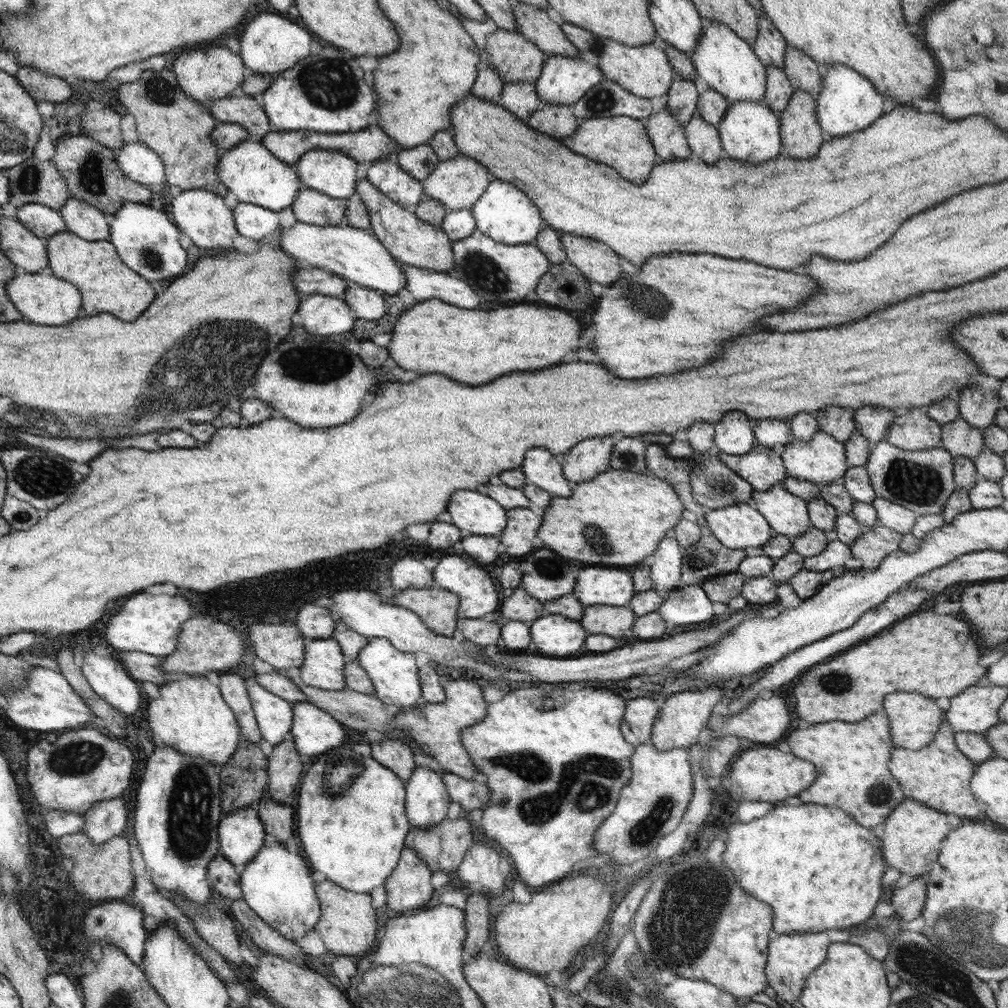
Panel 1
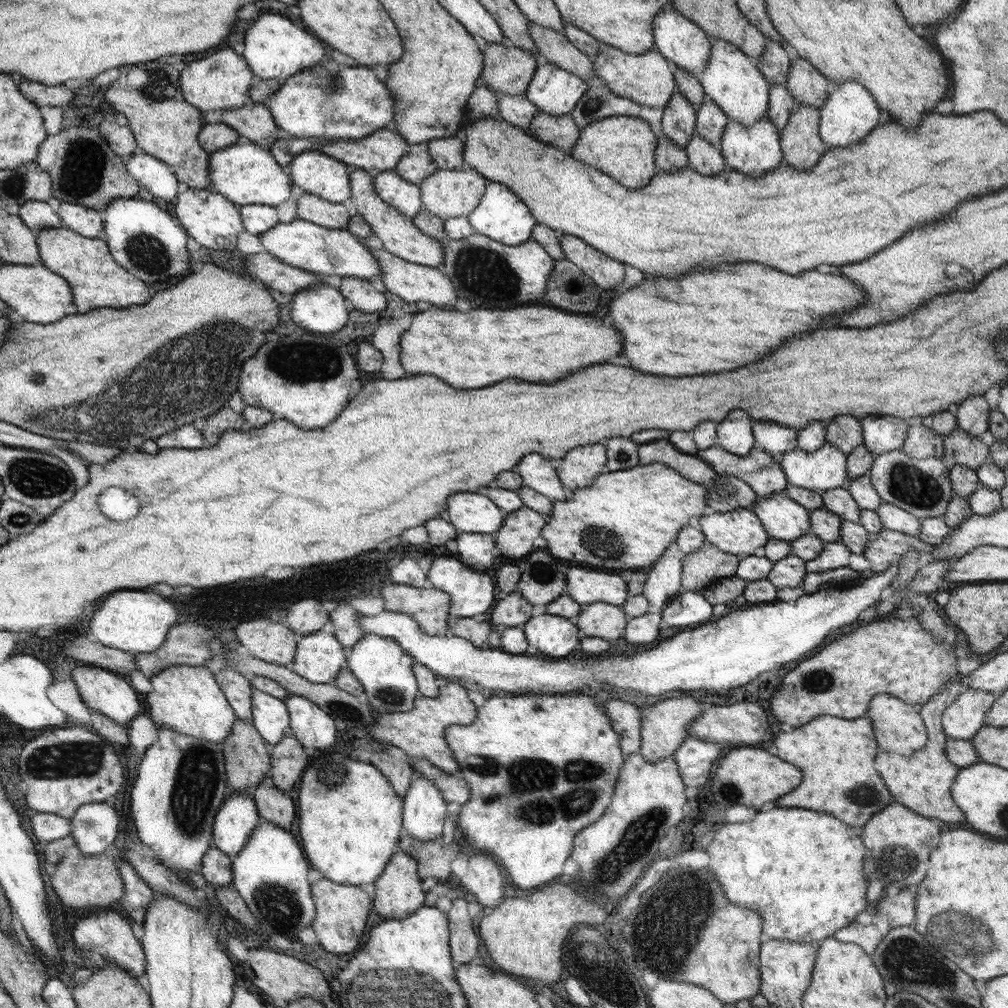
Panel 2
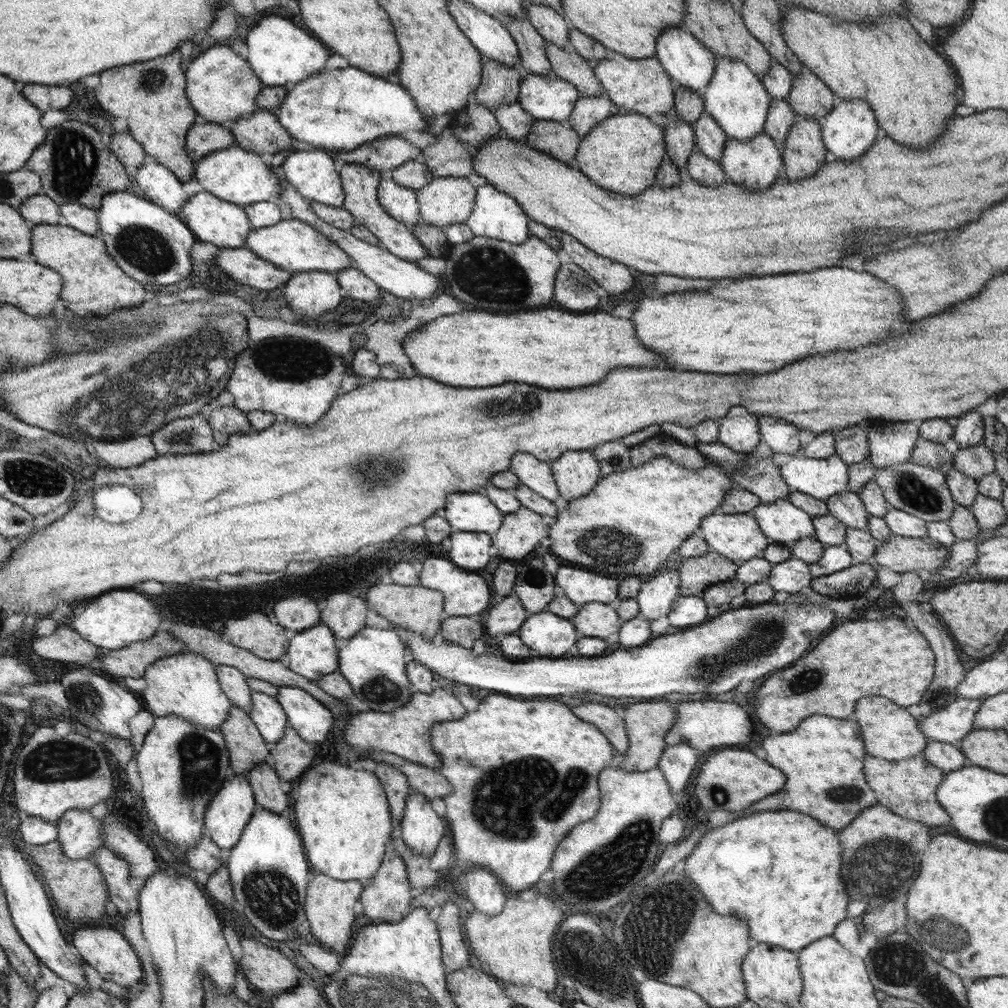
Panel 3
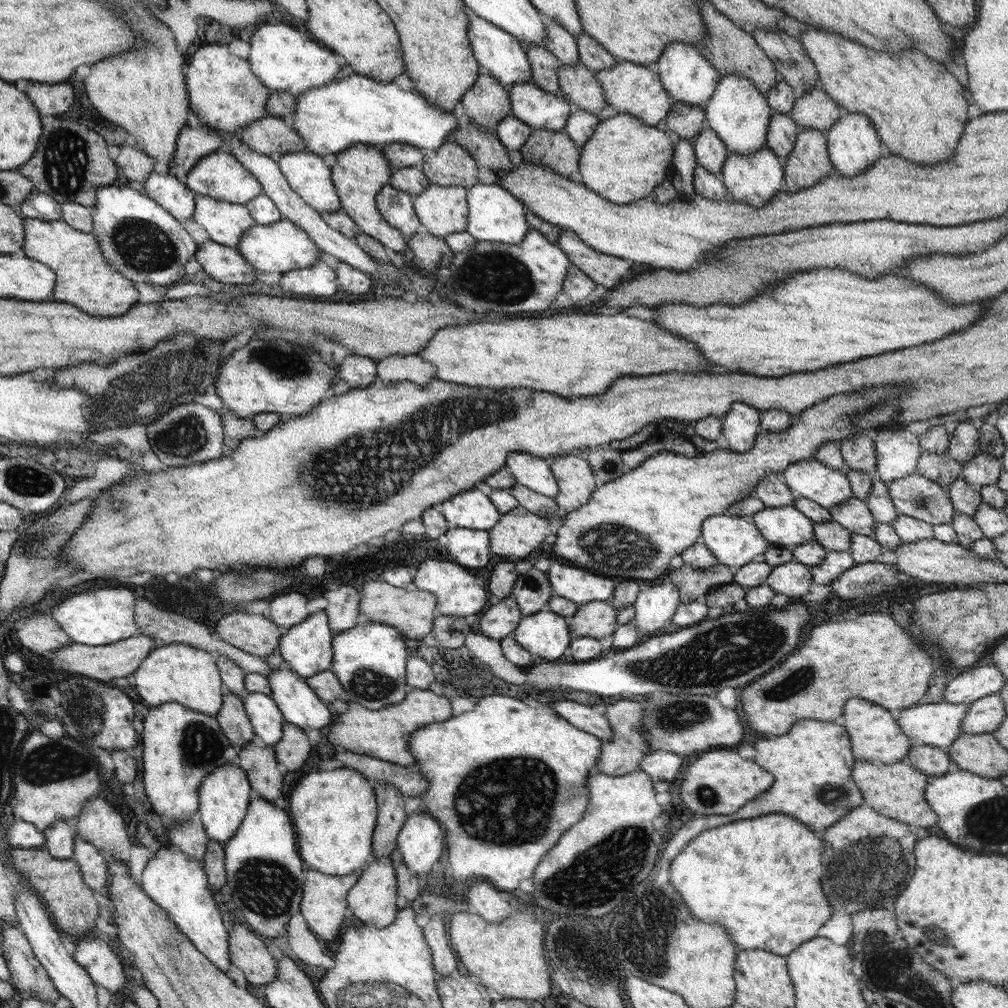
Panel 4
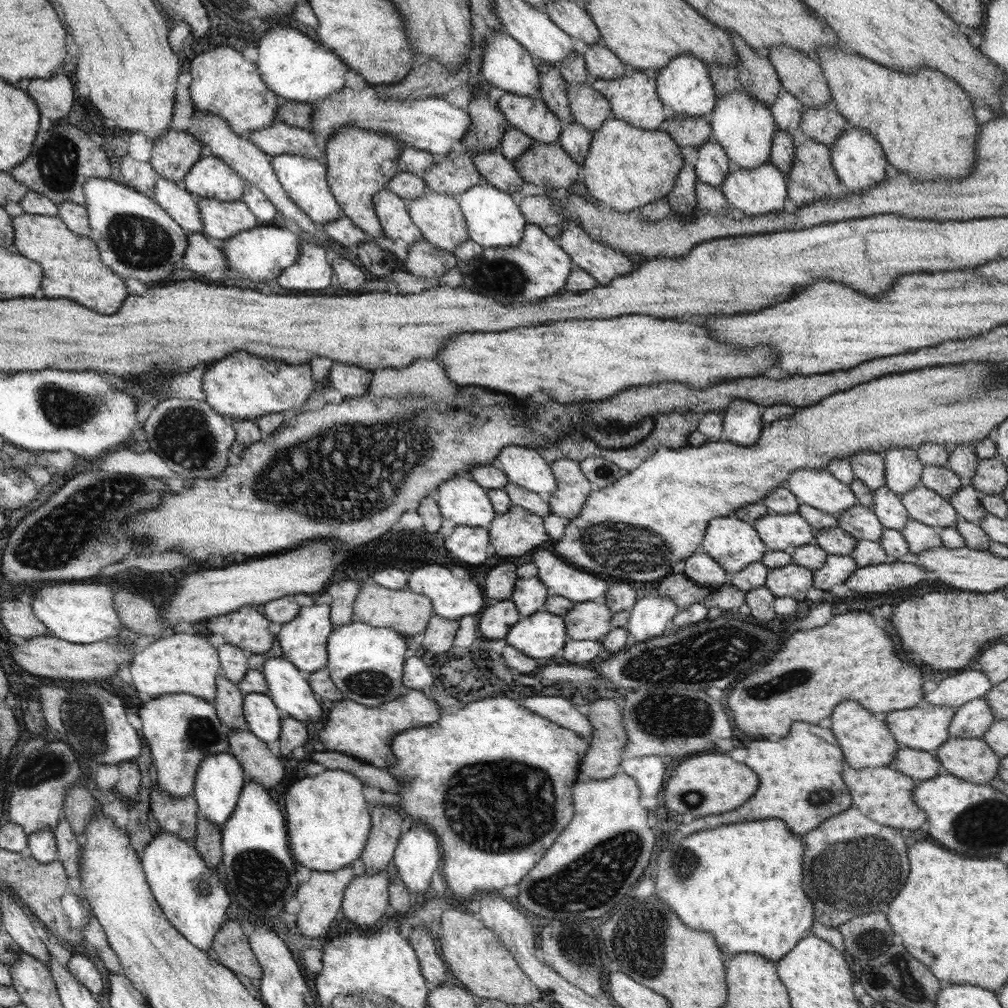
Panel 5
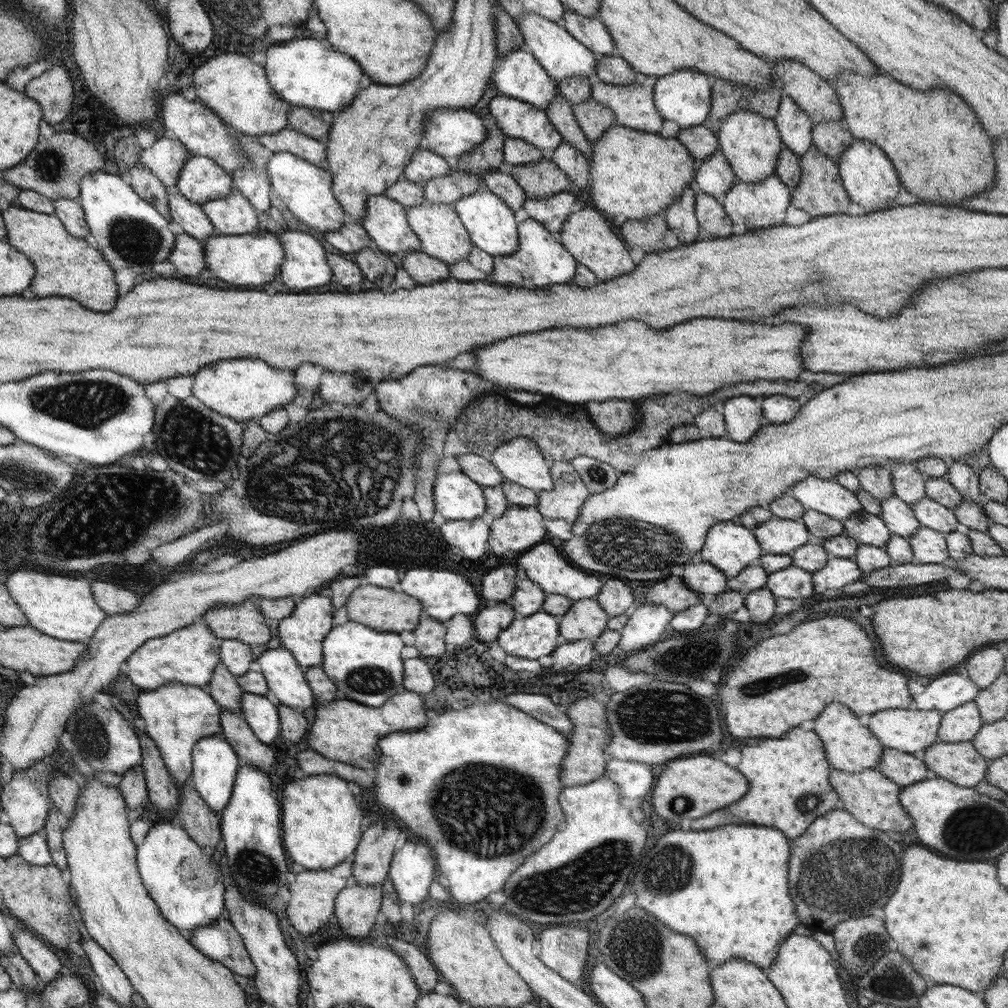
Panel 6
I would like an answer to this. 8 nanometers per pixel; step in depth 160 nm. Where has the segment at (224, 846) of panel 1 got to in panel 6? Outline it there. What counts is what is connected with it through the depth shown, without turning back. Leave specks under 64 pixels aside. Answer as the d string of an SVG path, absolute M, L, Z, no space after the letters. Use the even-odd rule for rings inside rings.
M218 734L200 740L193 749L192 756L192 782L194 782L194 788L212 810L215 810L215 812L224 810L232 796L238 767L242 765L242 761L238 757L236 750L233 749L232 744L224 736Z

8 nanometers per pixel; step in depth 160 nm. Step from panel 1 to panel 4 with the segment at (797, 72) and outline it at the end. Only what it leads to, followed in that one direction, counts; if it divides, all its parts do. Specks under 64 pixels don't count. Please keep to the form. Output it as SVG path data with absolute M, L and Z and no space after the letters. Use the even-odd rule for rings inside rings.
M814 88L797 97L790 115L802 130L814 129L826 132L847 113L847 110L836 104L826 91Z

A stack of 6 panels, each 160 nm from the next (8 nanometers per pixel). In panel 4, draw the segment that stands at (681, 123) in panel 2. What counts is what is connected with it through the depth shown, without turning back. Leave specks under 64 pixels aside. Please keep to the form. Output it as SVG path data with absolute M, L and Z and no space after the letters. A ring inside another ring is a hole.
M680 139L674 149L674 174L670 179L674 188L678 189L678 198L690 199L694 195L694 168L697 168L694 148L690 140Z

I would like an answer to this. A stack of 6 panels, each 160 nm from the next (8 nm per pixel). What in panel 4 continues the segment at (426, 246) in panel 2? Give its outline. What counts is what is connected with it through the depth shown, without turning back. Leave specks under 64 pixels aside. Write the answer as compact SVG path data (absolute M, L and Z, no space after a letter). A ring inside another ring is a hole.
M354 144L352 148L336 155L336 165L333 168L333 182L336 185L338 197L342 200L343 211L360 227L361 232L375 238L386 248L392 248L402 254L408 248L408 240L402 233L386 221L377 207L377 196L382 187L392 181L393 168L389 160L376 146Z

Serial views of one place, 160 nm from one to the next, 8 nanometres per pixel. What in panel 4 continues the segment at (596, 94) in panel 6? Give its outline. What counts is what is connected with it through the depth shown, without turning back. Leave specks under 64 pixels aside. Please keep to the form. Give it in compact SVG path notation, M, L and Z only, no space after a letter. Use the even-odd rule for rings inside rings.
M623 61L616 63L610 70L597 71L597 79L601 81L601 87L605 91L605 99L610 106L616 108L616 112L630 114L638 117L644 124L656 127L660 120L669 116L672 102L675 98L669 94L661 83L661 77L654 66L642 66Z

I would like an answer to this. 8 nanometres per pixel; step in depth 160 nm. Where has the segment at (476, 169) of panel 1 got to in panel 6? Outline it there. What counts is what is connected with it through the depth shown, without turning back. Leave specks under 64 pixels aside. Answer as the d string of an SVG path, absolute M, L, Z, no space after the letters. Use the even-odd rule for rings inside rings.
M424 202L418 207L410 207L408 221L421 239L421 250L428 256L437 258L450 266L460 260L465 260L471 254L472 238L452 204L432 205Z

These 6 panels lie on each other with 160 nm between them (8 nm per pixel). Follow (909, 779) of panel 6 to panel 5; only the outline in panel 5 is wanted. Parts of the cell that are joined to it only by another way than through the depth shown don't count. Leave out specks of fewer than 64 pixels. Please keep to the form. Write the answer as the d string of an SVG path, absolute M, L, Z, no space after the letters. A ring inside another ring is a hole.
M900 747L894 754L894 760L890 762L889 767L909 776L914 781L914 786L920 786L923 780L934 778L944 772L934 752L928 753L905 747Z

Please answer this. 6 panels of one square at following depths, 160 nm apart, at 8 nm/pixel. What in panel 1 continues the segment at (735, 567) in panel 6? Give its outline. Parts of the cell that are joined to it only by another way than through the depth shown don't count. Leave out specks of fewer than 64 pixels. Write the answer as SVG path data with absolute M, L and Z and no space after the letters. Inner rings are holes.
M744 502L710 510L705 521L711 533L726 548L758 548L772 538L774 530L758 509Z

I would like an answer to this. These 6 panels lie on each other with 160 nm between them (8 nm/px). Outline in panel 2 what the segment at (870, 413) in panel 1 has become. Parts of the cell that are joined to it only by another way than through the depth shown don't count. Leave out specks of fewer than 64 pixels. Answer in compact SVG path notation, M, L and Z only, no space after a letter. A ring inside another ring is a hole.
M868 415L861 419L863 445L873 454L873 458L891 450L901 450L908 434L909 425L909 420L895 416Z

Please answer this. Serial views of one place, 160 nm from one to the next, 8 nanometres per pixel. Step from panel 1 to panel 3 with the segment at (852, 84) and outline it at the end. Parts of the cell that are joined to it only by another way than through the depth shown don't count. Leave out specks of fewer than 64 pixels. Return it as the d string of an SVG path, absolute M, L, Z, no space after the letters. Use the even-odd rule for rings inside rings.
M843 100L821 120L821 138L830 158L838 161L854 160L862 156L874 142L878 134L874 111L865 100Z

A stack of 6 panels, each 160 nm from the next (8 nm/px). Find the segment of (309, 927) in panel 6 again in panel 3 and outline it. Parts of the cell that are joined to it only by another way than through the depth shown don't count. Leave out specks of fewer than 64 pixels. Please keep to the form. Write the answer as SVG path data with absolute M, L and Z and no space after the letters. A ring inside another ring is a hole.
M316 874L310 881L310 896L306 900L306 918L311 933L326 947L340 952L349 948L352 938L352 924L356 920L354 906L362 894L362 884L358 880L341 881L324 874Z

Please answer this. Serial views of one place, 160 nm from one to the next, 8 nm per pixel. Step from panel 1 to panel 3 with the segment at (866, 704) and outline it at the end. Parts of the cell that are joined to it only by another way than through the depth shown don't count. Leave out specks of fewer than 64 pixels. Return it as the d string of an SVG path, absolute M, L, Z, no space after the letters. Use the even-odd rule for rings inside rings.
M886 616L882 620L870 622L866 620L844 622L832 632L828 632L818 642L818 646L806 653L802 660L798 659L798 662L794 662L790 668L776 672L774 676L768 678L768 682L762 684L760 690L756 690L754 714L766 728L782 733L792 732L804 719L814 714L846 720L854 712L856 700L866 696L884 696L890 698L894 704L907 708L921 702L934 676L935 654L928 646L926 638L920 632L906 628L902 620Z

